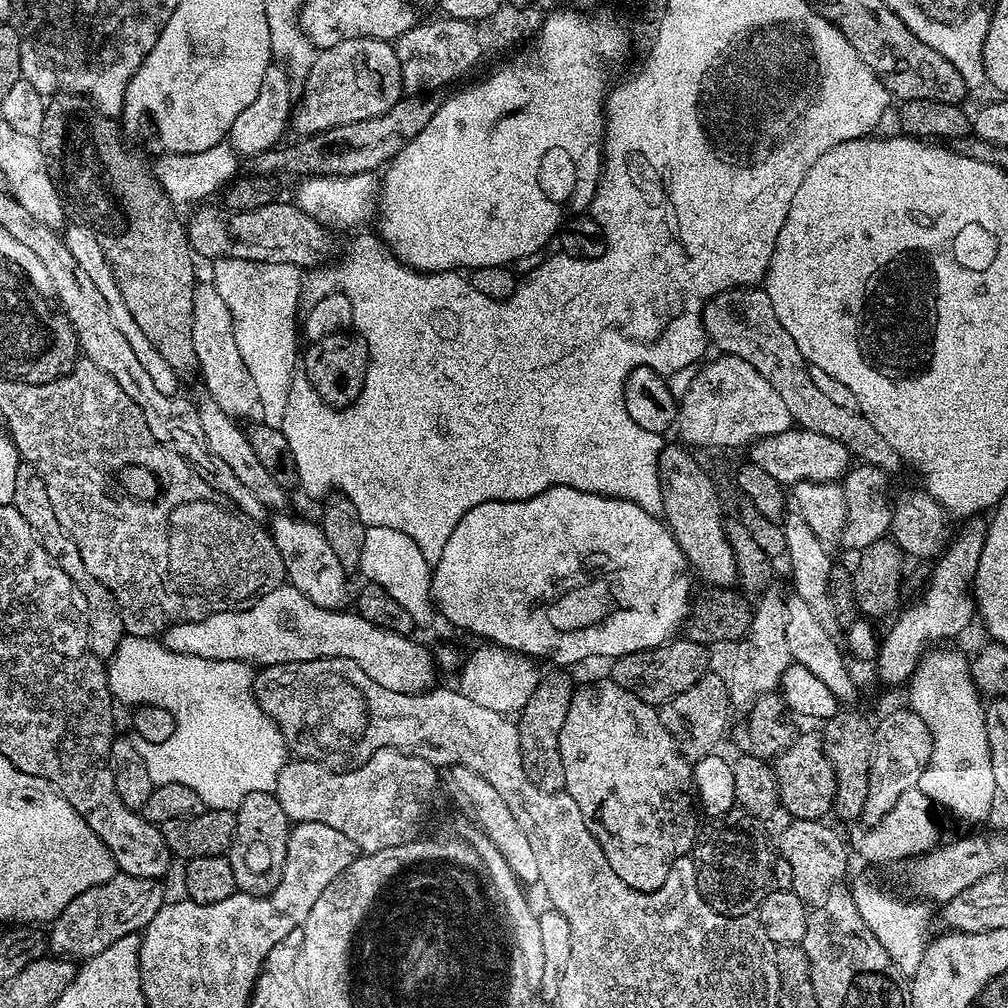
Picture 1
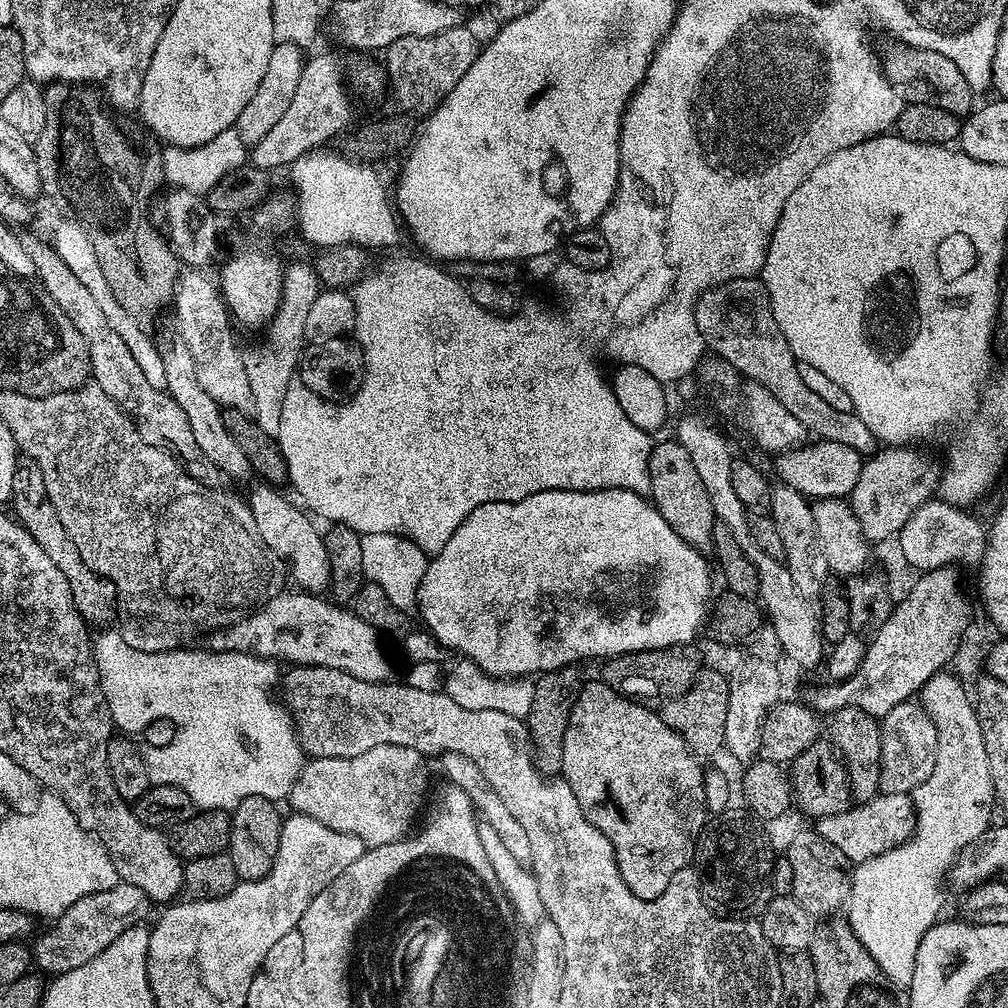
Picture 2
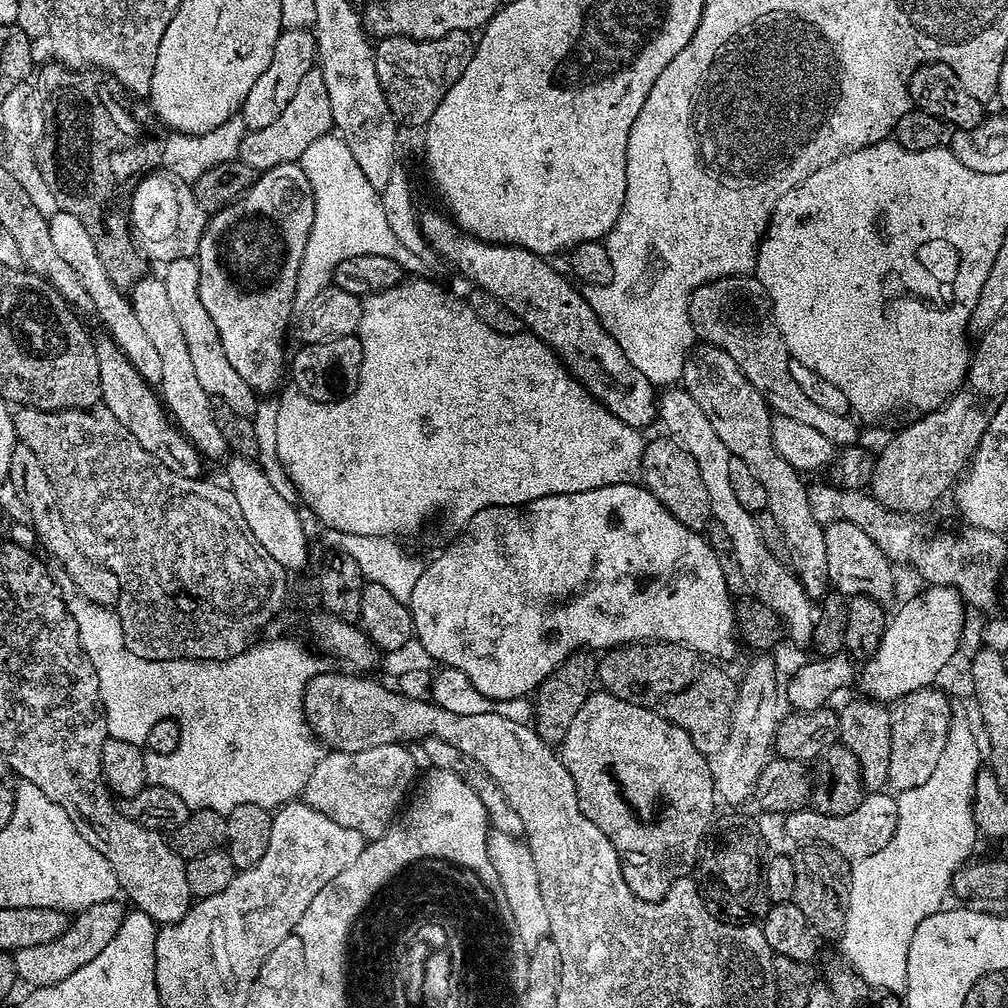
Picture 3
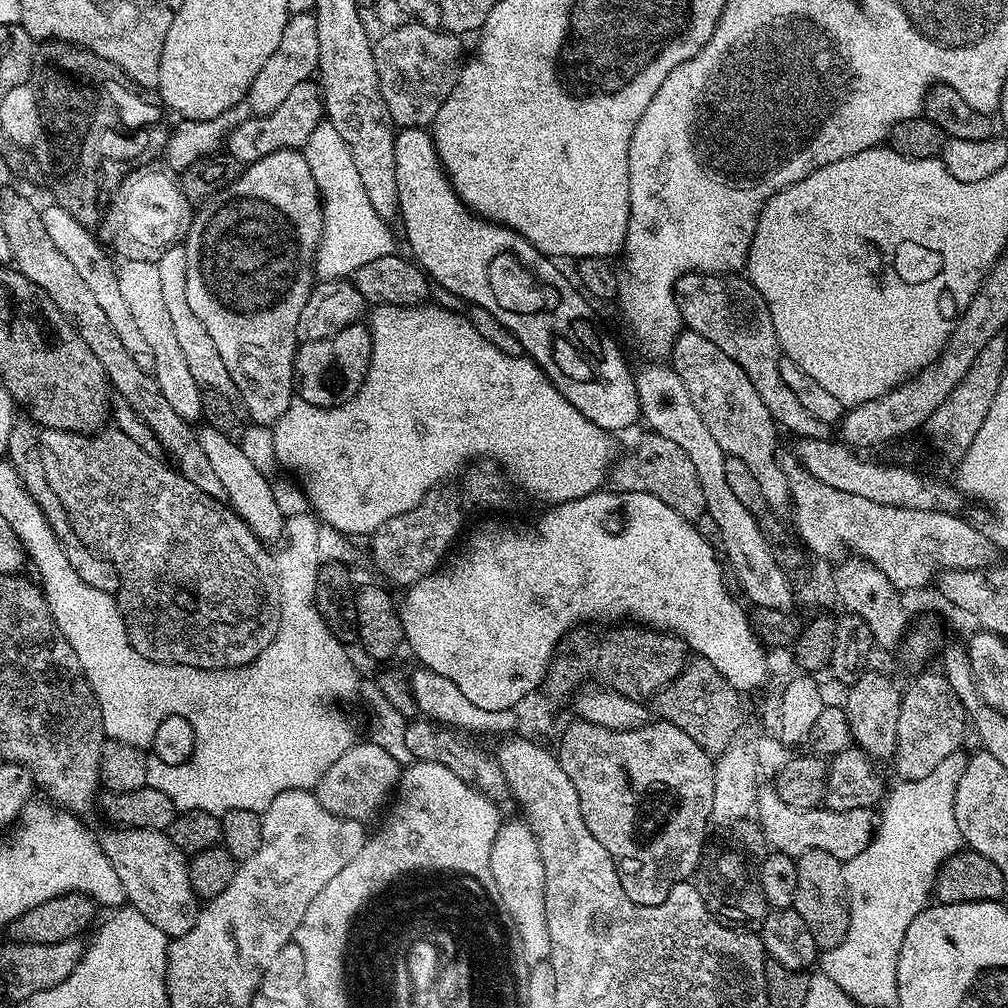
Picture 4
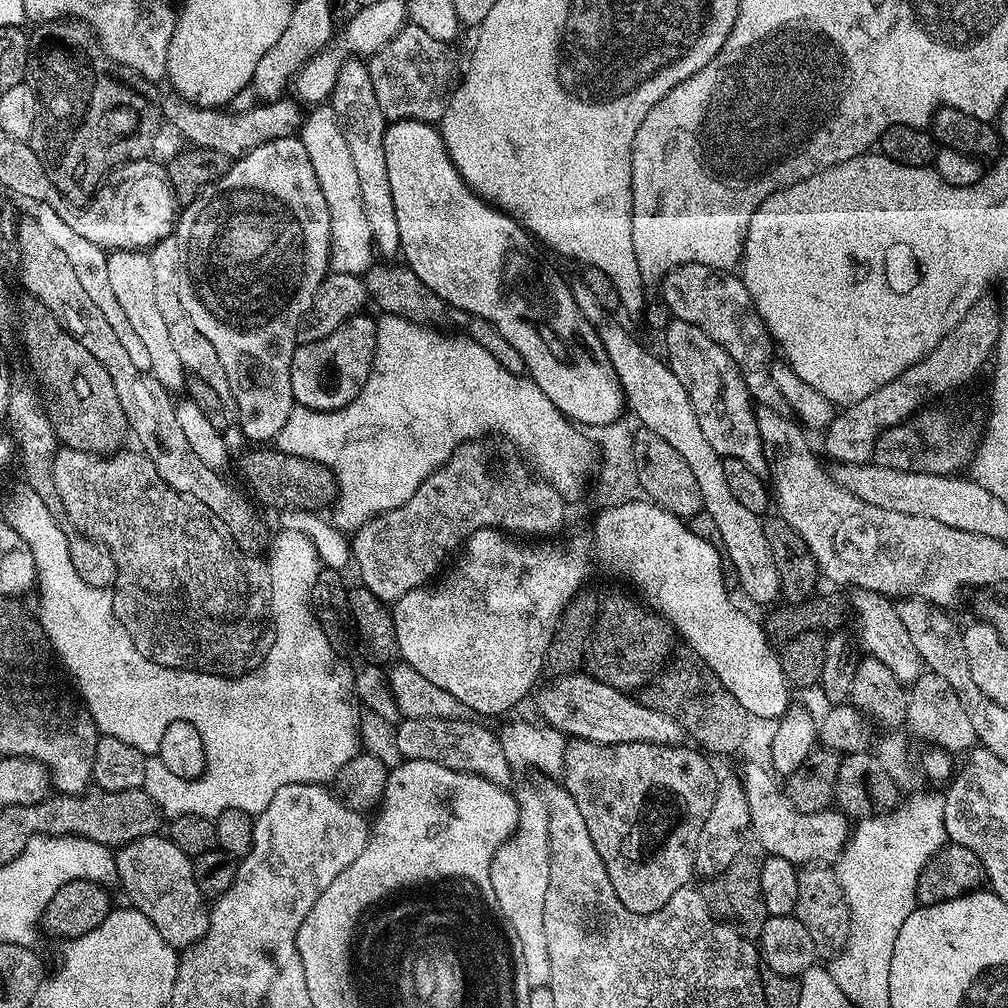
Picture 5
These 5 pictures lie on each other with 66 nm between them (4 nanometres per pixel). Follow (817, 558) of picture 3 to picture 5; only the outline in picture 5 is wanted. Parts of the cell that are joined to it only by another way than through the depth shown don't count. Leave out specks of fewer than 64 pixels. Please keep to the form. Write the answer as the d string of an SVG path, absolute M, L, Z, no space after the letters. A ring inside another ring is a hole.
M675 318L667 321L662 343L668 351L668 369L683 382L703 435L714 446L714 450L722 457L729 456L746 462L755 472L767 473L768 461L764 458L764 443L756 421L754 397L748 393L746 382L730 354L726 354L718 342L698 330L698 326Z

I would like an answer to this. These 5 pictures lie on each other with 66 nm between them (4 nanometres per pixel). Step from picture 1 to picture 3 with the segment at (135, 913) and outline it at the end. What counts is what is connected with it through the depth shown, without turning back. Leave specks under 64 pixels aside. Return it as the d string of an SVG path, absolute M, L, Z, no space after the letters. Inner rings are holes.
M116 898L97 899L89 903L92 904L89 908L84 908L77 916L71 917L66 934L62 934L62 938L54 938L54 942L42 942L42 946L30 946L26 950L15 952L17 977L37 989L54 986L62 982L62 978L70 978L74 970L82 970L82 966L86 966L90 958L102 954L114 934L118 934L120 923L126 915L126 909L118 901Z

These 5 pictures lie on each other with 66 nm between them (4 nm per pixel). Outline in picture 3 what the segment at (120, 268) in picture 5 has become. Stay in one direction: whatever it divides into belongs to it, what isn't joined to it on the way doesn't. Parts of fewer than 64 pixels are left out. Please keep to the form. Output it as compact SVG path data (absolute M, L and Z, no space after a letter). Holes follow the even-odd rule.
M148 274L135 281L130 289L130 299L142 330L146 330L150 343L154 345L162 361L158 395L169 417L183 432L184 437L195 446L201 457L218 459L223 452L229 451L228 443L222 438L222 433L214 422L213 397L209 396L206 390L202 390L202 382L198 382L198 373L194 370L190 349L186 346L186 338L182 338L182 326L178 326L178 318L170 306L170 297L166 295L163 279L156 277L155 280Z

